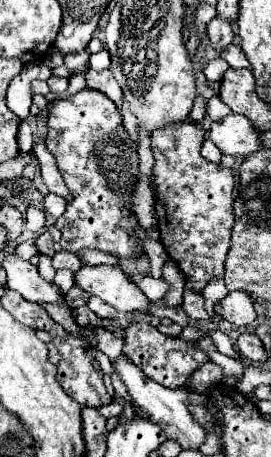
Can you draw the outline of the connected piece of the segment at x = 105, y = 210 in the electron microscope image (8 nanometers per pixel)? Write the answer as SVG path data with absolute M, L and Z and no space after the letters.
M83 88L75 96L65 100L53 100L47 108L47 150L55 156L57 166L63 174L63 180L73 194L73 200L67 202L67 210L61 218L57 218L57 228L61 230L61 246L67 252L79 254L83 248L101 250L107 254L115 254L119 258L139 258L145 256L143 242L137 238L135 228L139 226L137 214L133 212L133 192L139 180L139 156L137 144L129 138L123 116L119 114L117 106L105 98L99 90Z

